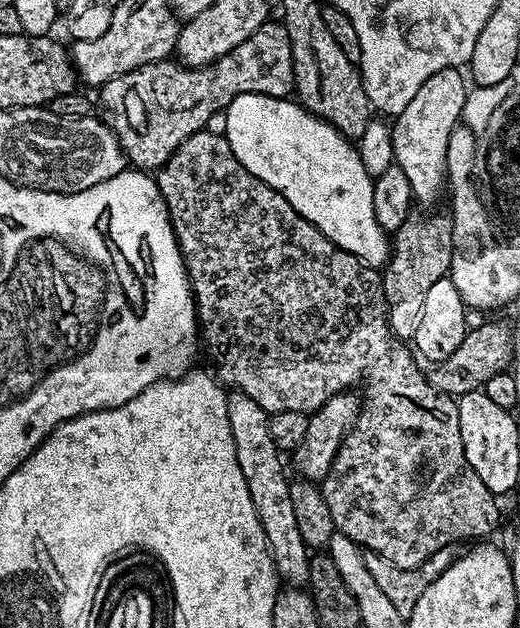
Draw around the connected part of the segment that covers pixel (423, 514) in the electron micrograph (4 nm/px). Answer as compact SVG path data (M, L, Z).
M205 130L205 131L202 131L202 132L195 132L195 133L194 133L194 134L190 134L190 138L186 138L186 142L182 142L182 146L178 146L178 150L174 150L174 154L173 154L173 155L172 155L172 156L171 156L171 157L170 157L170 158L169 158L169 160L168 160L168 161L166 161L166 163L165 163L165 164L163 164L163 166L161 166L161 168L159 168L159 169L158 169L158 171L157 171L157 172L156 172L156 173L155 173L155 176L154 176L154 179L155 179L155 182L156 182L156 184L157 184L157 185L158 185L158 187L160 187L160 193L161 193L161 194L162 194L162 198L163 198L163 199L164 199L164 204L165 204L165 205L166 205L166 207L167 207L167 208L168 208L168 220L169 220L169 222L170 222L170 223L172 223L172 229L173 229L173 230L174 230L174 234L175 234L175 235L176 235L176 244L177 244L177 245L178 245L178 247L180 247L180 254L181 254L181 256L182 256L182 258L183 258L183 259L184 259L184 269L185 269L185 271L187 271L187 272L188 272L188 283L189 283L189 284L191 284L191 285L192 285L192 297L193 297L193 298L195 298L195 300L196 300L196 319L197 319L197 321L198 321L198 336L199 336L199 339L200 339L200 340L201 340L201 341L202 341L202 348L203 348L203 351L204 351L204 348L205 348L205 350L206 350L206 351L208 351L208 356L209 356L209 358L210 358L210 359L212 359L212 364L213 364L213 366L214 366L214 367L216 367L216 376L217 376L217 378L218 378L218 379L220 379L220 380L221 380L221 382L222 382L222 383L224 383L224 384L232 384L232 385L224 385L224 386L231 386L231 387L232 387L232 388L233 388L233 389L236 389L236 390L239 390L239 391L241 391L241 392L244 392L244 393L246 393L246 394L247 394L247 396L249 396L249 397L250 397L250 398L254 398L254 402L258 402L258 406L262 406L262 410L266 410L266 411L267 411L267 412L268 412L268 413L270 413L270 414L271 414L271 413L274 413L274 412L281 412L281 411L282 411L282 410L298 410L298 411L299 411L299 412L303 412L303 413L305 413L305 414L311 414L311 413L313 413L313 412L315 412L315 411L316 411L316 409L317 409L317 408L321 408L321 407L322 407L322 405L324 405L324 404L325 404L325 403L326 403L326 401L328 401L328 399L330 399L330 398L331 398L331 397L332 397L332 396L333 396L333 395L334 395L334 394L338 394L338 393L339 393L339 392L347 392L347 391L349 391L349 389L351 389L351 388L352 388L352 387L353 387L353 386L356 386L356 385L352 385L352 384L356 384L356 383L358 383L358 382L359 382L359 380L361 380L361 382L362 382L362 383L364 383L364 392L363 392L363 391L362 391L362 403L361 403L361 406L360 406L360 413L359 413L359 414L358 414L358 418L357 418L357 419L356 419L356 424L355 424L355 426L353 426L353 428L352 428L352 429L351 429L351 430L349 430L349 432L348 432L348 437L346 437L346 438L345 438L345 439L344 439L344 441L343 441L343 442L342 442L342 446L341 446L341 447L340 447L340 449L339 449L339 450L338 450L338 454L337 454L337 455L336 455L336 457L335 457L335 458L334 458L334 462L333 462L333 463L332 463L332 465L331 465L331 466L330 466L330 470L329 470L329 471L328 471L328 473L327 473L327 474L326 474L326 478L325 478L325 479L324 479L324 481L322 481L322 491L323 491L323 494L324 494L324 497L325 497L325 498L326 498L326 506L330 506L330 515L332 515L332 517L334 517L334 526L335 526L335 527L336 527L336 530L337 530L337 533L339 533L339 535L341 535L341 536L345 536L345 537L346 537L346 538L350 538L350 539L351 539L351 540L352 540L352 541L353 541L353 542L355 542L355 543L356 543L356 544L359 544L359 545L360 545L360 547L361 547L361 549L364 549L364 550L367 550L367 551L369 551L369 552L373 552L373 553L374 553L374 554L378 554L378 555L379 555L379 556L381 556L381 557L382 557L382 558L386 558L386 559L387 559L387 560L389 560L389 561L390 561L390 562L394 562L394 566L402 566L402 567L403 567L403 568L413 568L413 567L414 567L414 566L418 566L418 562L426 562L426 558L430 558L430 554L434 554L434 553L435 553L435 552L437 552L437 551L438 551L438 550L442 550L442 549L443 549L443 548L445 548L445 547L446 547L446 546L450 546L450 545L451 545L451 544L454 544L454 545L459 545L459 544L460 544L460 543L461 543L461 541L460 541L460 540L472 540L472 541L468 541L468 542L476 542L476 541L479 541L479 540L480 540L480 539L481 539L481 538L488 538L488 537L491 537L491 536L488 536L488 535L490 535L490 534L491 534L491 532L492 532L492 531L494 531L494 530L495 530L495 528L496 528L496 523L498 523L498 522L499 522L499 520L500 520L500 508L499 508L499 506L498 506L498 505L496 505L496 500L497 500L497 497L496 497L496 496L495 496L495 495L494 495L494 494L493 494L493 493L492 493L492 491L491 491L491 490L490 490L490 489L488 489L488 487L487 487L487 486L486 486L486 482L482 482L482 478L478 478L478 474L477 474L477 473L476 473L476 471L475 471L475 470L474 470L474 466L470 466L470 462L469 462L469 461L468 461L468 459L467 459L467 458L466 458L466 450L465 450L465 449L464 449L464 447L463 447L463 446L462 446L462 430L461 430L461 429L460 429L460 409L459 409L459 407L458 407L458 404L457 404L457 401L456 401L456 400L455 400L455 399L453 399L453 397L451 397L451 396L448 396L448 395L446 395L446 393L444 393L444 392L440 392L440 391L439 391L439 390L437 390L437 388L435 388L435 387L434 387L434 386L430 386L430 382L429 382L429 381L428 381L428 378L427 378L427 375L426 375L426 372L425 372L425 369L424 369L424 368L423 368L423 367L422 367L422 368L421 368L421 369L420 369L420 368L419 368L419 366L418 366L418 365L416 365L416 360L417 360L417 357L416 357L416 356L415 356L415 355L414 355L414 352L413 352L413 349L412 349L412 348L411 348L411 347L409 347L409 345L408 345L408 344L407 344L407 343L405 343L405 341L403 341L403 340L398 340L398 339L396 339L396 337L395 337L395 336L393 336L393 335L392 335L392 331L391 331L391 330L390 330L390 329L388 329L388 307L387 307L387 306L386 306L386 302L385 302L385 301L384 301L384 286L383 286L383 283L382 283L382 276L381 276L381 273L380 273L380 272L379 272L379 271L377 271L377 269L375 269L375 268L372 268L372 267L371 267L371 266L370 266L370 265L369 265L369 264L364 264L364 263L362 263L362 262L361 262L361 260L359 260L359 259L358 259L358 258L357 258L357 257L356 257L356 256L355 256L355 255L354 255L354 254L350 254L350 253L349 253L349 252L347 252L347 251L346 251L346 250L342 250L342 249L341 249L341 248L339 248L339 247L338 247L338 246L334 246L334 242L330 242L330 238L326 238L326 237L325 237L325 236L324 236L324 235L322 235L322 234L321 234L321 232L320 232L320 231L318 231L318 229L316 229L316 228L315 228L315 226L313 226L313 225L312 225L312 224L311 224L311 223L310 223L310 222L306 222L306 218L302 218L302 217L301 217L301 216L300 216L300 215L298 215L298 214L297 214L297 213L296 213L296 211L295 211L295 210L294 210L294 206L290 206L290 202L286 202L286 198L282 198L282 194L278 194L278 193L277 193L277 192L275 192L275 191L274 191L274 190L273 190L273 189L272 189L272 188L271 188L271 187L270 187L270 186L266 186L266 182L262 182L262 181L261 181L261 180L259 180L259 179L258 179L258 178L254 178L254 174L250 174L250 170L246 170L246 166L242 166L242 162L238 162L238 158L237 158L237 157L236 157L236 155L235 155L235 154L234 154L234 150L230 150L230 142L229 142L229 141L228 141L228 137L227 137L227 136L225 136L225 135L222 135L222 136L219 136L219 135L218 135L218 134L214 134L214 133L213 133L213 132L209 132L209 131L207 131L207 130Z

